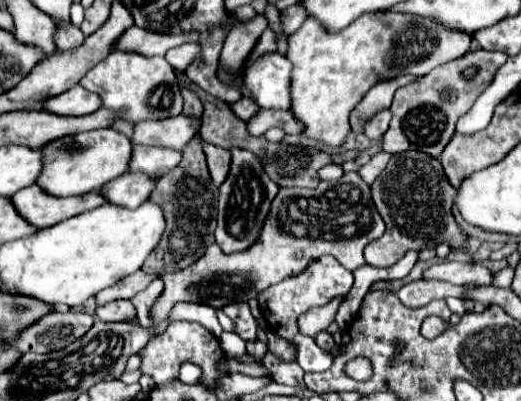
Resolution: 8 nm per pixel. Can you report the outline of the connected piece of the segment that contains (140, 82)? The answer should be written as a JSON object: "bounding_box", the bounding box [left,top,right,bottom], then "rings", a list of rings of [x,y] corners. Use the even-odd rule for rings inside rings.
{"bounding_box":[80,51,182,123],"rings":[[[114,51],[94,69],[90,69],[82,77],[80,85],[96,91],[102,97],[102,105],[112,111],[122,111],[126,107],[126,115],[122,115],[126,121],[138,123],[142,119],[164,119],[182,113],[182,95],[176,85],[176,75],[164,57],[142,57],[140,53],[132,51]]]}

